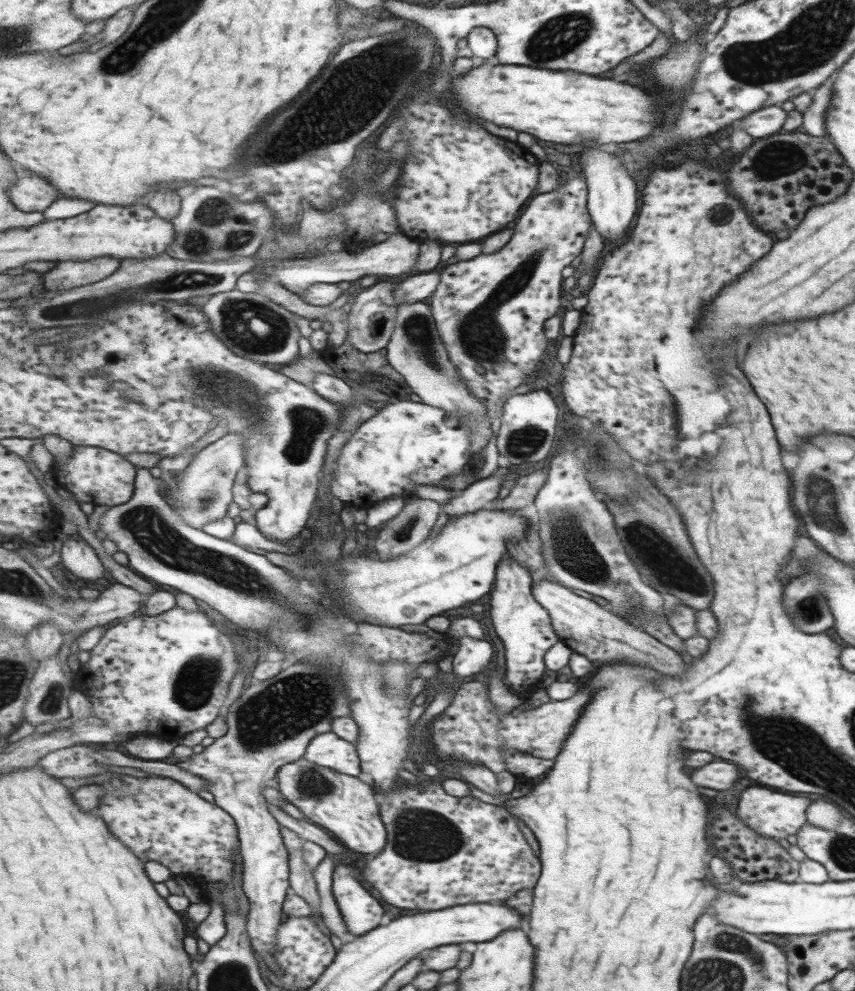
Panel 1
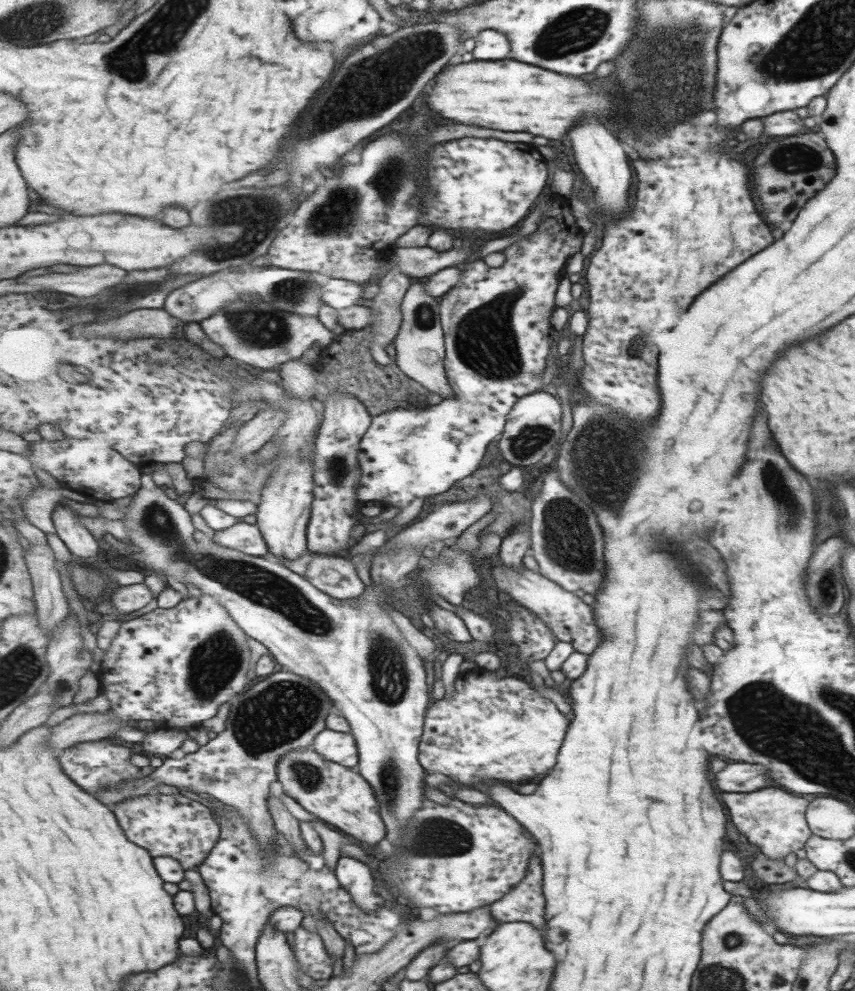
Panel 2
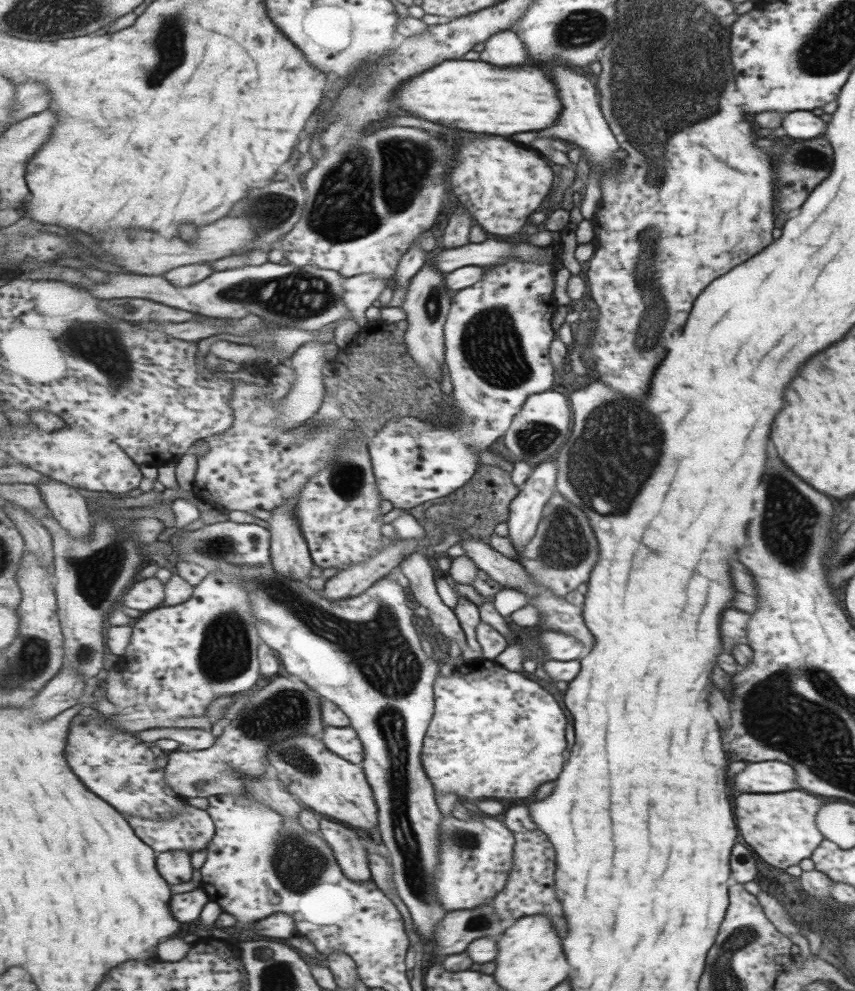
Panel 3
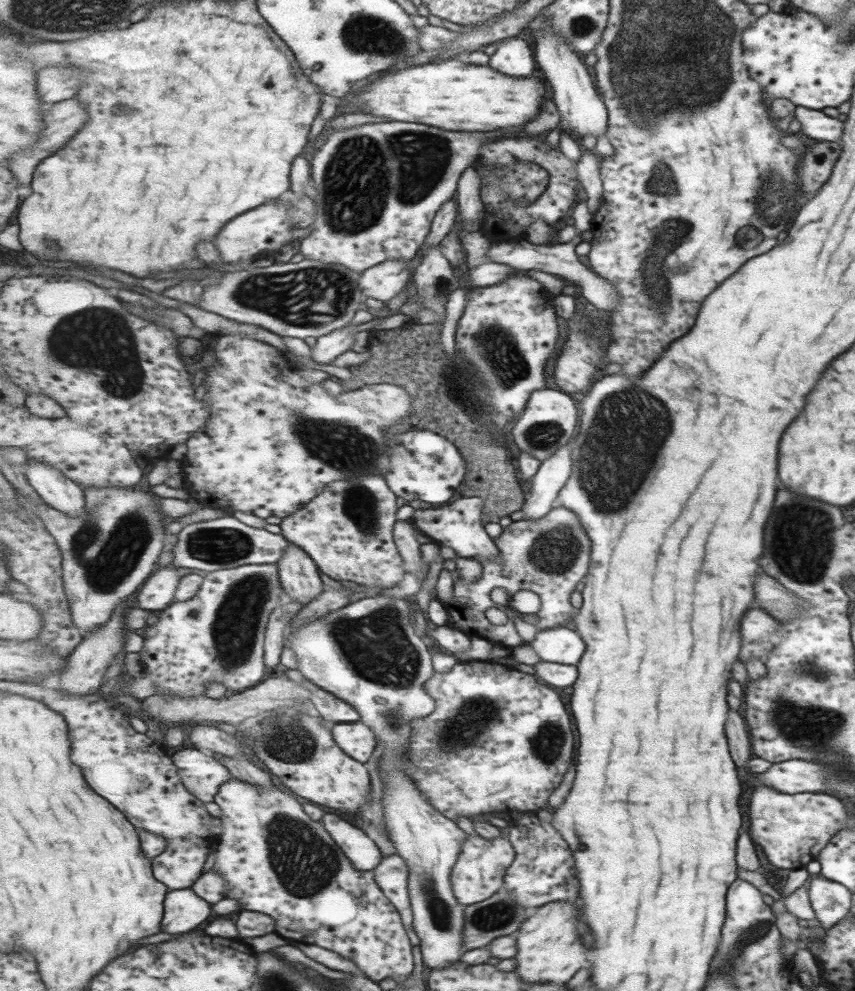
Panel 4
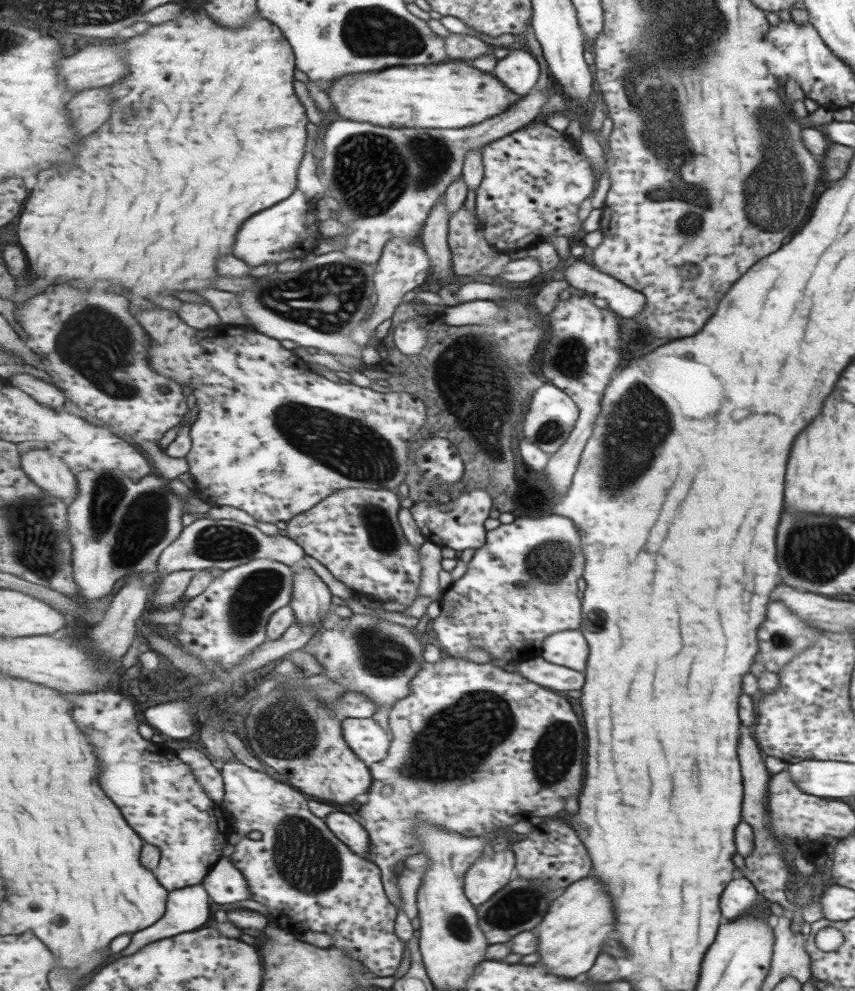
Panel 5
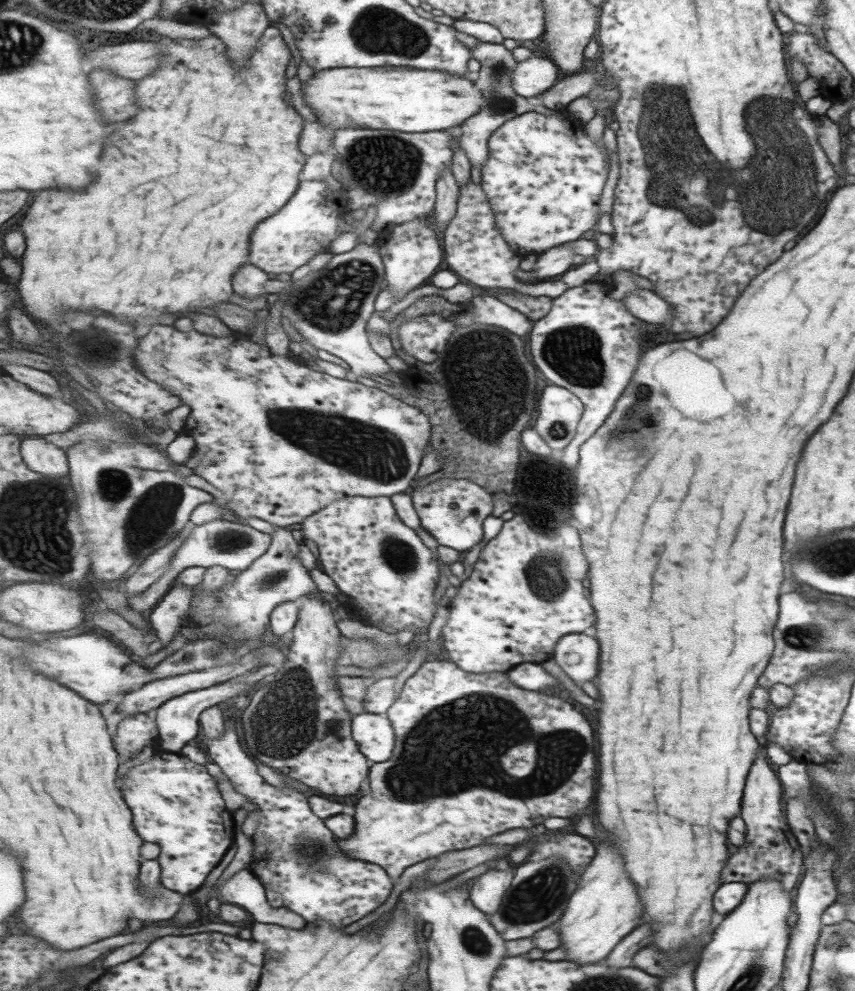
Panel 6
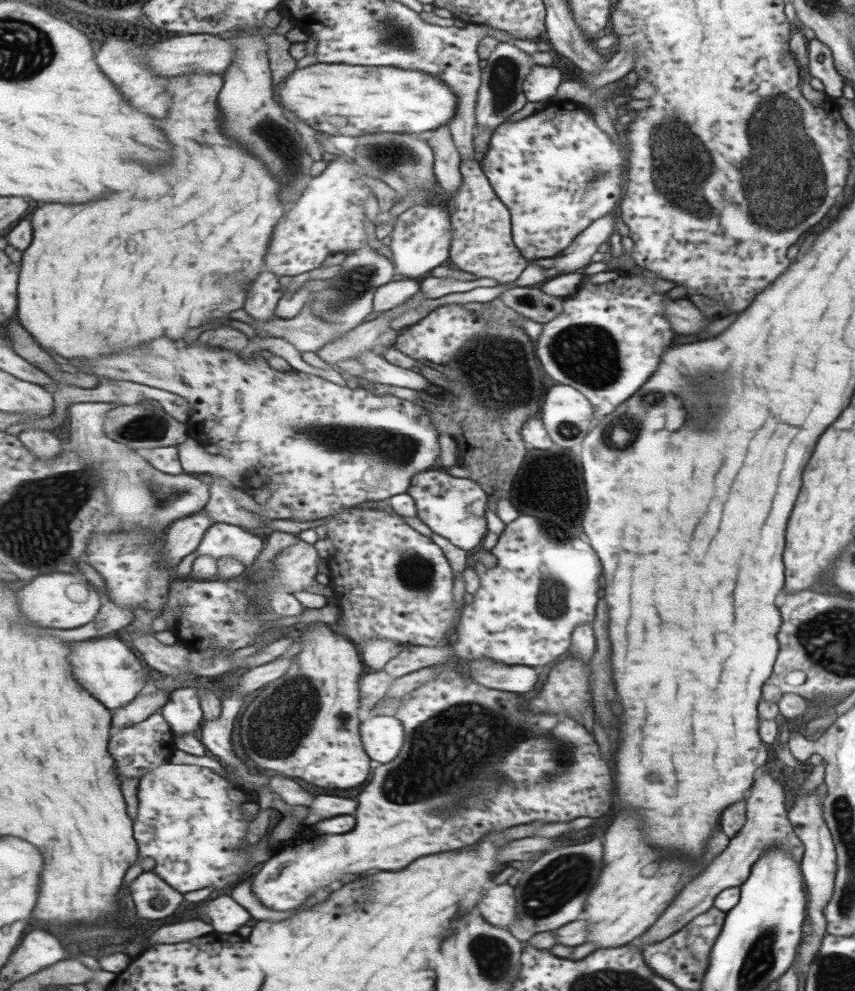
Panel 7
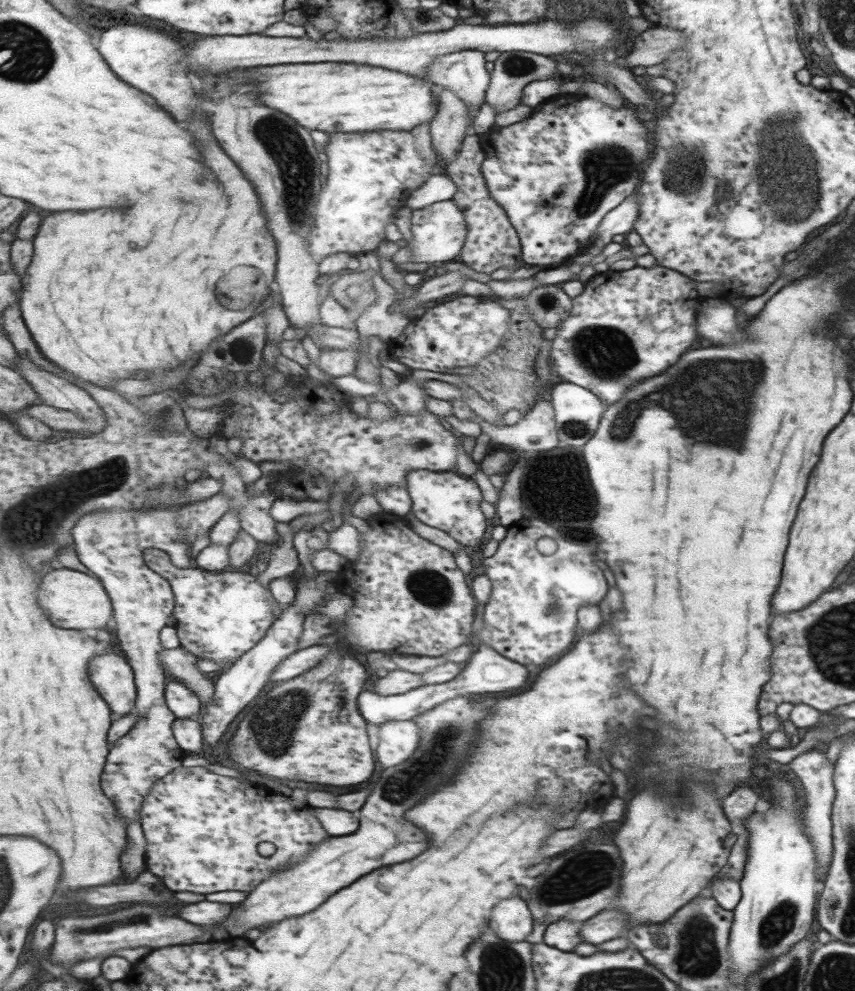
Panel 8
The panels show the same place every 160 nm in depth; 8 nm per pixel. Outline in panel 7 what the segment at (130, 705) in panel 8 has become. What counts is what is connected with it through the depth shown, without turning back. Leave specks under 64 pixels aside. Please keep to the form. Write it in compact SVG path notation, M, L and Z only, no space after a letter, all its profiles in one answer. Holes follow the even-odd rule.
M99 638L99 640L76 641L71 648L71 664L75 678L95 694L105 706L111 706L113 712L133 702L140 693L146 691L148 680L156 677L154 672L147 672L145 663L125 640L117 638Z

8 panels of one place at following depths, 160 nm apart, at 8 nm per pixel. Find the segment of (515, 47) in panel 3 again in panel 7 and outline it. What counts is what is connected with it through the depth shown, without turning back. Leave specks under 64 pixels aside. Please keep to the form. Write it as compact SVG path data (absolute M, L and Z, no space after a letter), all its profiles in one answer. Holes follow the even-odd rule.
M535 66L524 82L524 93L530 102L547 102L563 84L563 72L553 66Z

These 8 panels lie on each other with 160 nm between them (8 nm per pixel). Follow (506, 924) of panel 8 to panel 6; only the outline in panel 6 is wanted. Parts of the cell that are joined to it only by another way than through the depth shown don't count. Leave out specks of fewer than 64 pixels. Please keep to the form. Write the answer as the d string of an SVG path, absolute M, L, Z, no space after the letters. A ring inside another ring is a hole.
M515 868L513 872L505 872L505 870L489 870L487 874L479 876L476 882L470 889L471 900L475 903L475 906L479 907L479 910L489 914L495 914L502 907L503 899L507 894L507 891L511 888L514 881Z

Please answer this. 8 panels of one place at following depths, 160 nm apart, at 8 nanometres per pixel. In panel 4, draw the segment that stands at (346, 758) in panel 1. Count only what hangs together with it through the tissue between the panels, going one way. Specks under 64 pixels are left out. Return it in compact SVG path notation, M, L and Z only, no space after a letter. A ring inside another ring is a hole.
M361 720L354 723L336 723L332 731L335 742L338 742L347 754L359 759L359 762L369 762L378 740L370 726Z

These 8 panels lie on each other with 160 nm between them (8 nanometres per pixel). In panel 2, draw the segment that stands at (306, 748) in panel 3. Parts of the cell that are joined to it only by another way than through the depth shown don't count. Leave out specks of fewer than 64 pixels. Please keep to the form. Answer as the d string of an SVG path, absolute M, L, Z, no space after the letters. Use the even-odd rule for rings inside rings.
M307 747L286 754L279 761L278 780L282 783L284 793L321 821L345 832L353 841L379 844L386 838L388 830L378 795L357 768L327 760L312 747Z

